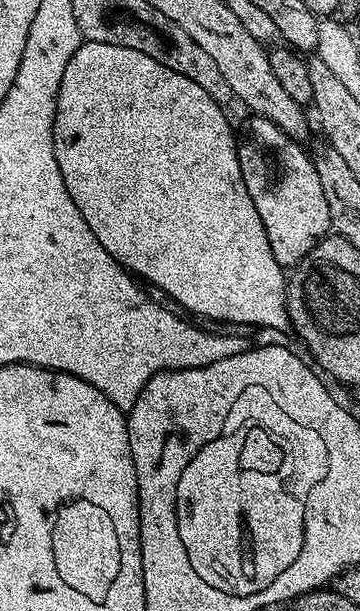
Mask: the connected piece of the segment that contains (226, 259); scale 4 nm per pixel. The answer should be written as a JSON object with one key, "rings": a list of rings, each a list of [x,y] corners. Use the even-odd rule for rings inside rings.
{"rings":[[[84,41],[78,51],[74,51],[74,59],[66,63],[66,75],[62,75],[62,87],[58,91],[54,115],[54,159],[58,159],[58,171],[62,171],[62,179],[70,191],[70,199],[74,199],[82,219],[86,219],[90,231],[94,231],[98,243],[102,243],[102,247],[110,251],[112,258],[129,273],[140,279],[145,277],[148,285],[162,287],[189,314],[197,313],[192,314],[197,318],[229,321],[232,324],[229,326],[232,327],[261,325],[264,329],[284,329],[288,325],[288,297],[290,298],[286,273],[278,259],[274,259],[274,251],[270,251],[266,227],[262,227],[258,207],[254,207],[254,199],[250,199],[250,191],[246,191],[240,166],[238,137],[237,134],[232,134],[232,125],[224,113],[227,112],[211,95],[202,91],[202,87],[198,87],[194,79],[186,79],[186,75],[158,63],[158,59],[130,47]]]}

